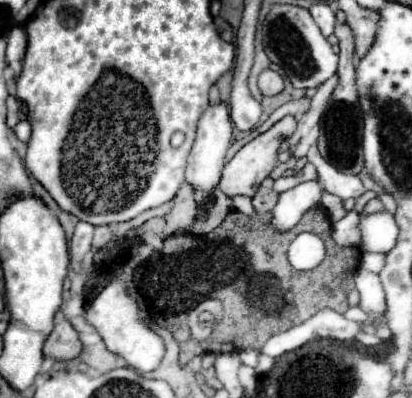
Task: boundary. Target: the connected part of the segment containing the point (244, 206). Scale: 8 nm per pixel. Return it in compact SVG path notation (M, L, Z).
M234 196L232 202L234 202L236 210L240 210L240 212L244 212L248 216L254 216L254 208L252 208L252 202L250 202L248 196Z

